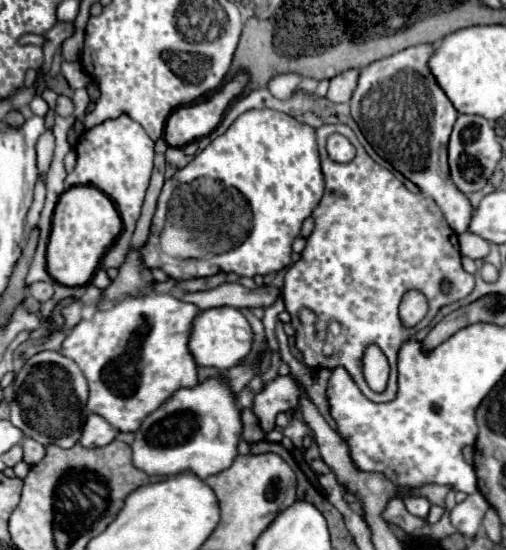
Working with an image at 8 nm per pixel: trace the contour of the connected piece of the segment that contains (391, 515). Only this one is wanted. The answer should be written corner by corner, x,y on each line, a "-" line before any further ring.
392,499
392,501
388,501
388,505
386,505
382,517
384,517
384,521
386,521
388,525
396,525
396,527
404,529
406,533
412,533
412,531
422,529
422,527
426,525
426,519
410,515
400,499

